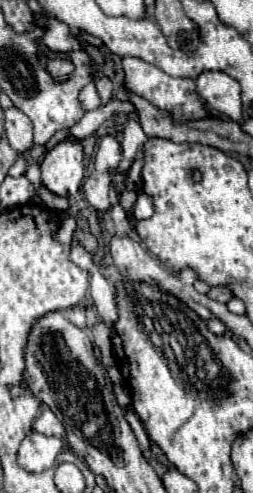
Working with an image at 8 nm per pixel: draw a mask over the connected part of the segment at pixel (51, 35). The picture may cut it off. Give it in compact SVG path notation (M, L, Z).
M47 17L49 21L49 29L43 35L43 43L51 49L51 51L71 51L71 49L81 49L81 45L77 43L77 39L71 35L71 31L67 29L67 25L59 23L57 19Z

